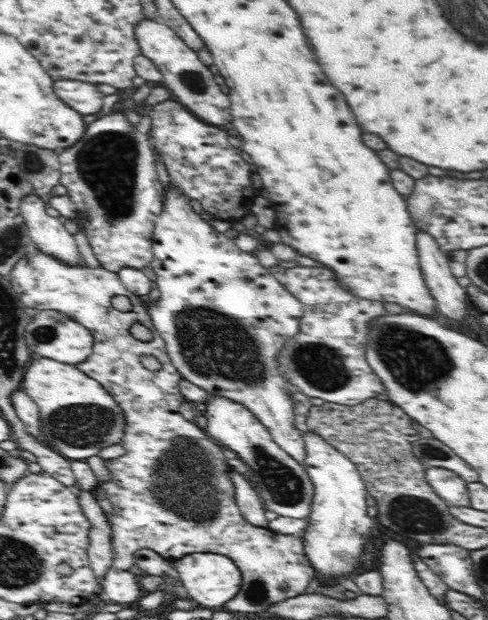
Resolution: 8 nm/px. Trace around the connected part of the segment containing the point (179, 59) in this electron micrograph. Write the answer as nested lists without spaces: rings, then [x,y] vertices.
[[[145,18],[135,26],[134,33],[141,54],[152,60],[153,64],[160,70],[162,74],[160,85],[169,88],[177,101],[185,104],[195,116],[199,116],[207,124],[223,126],[223,124],[231,122],[231,101],[229,101],[226,89],[217,85],[213,79],[213,72],[209,71],[209,67],[201,62],[196,51],[187,47],[186,43],[170,26],[158,19]]]

